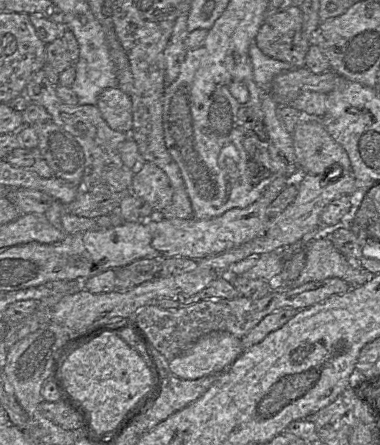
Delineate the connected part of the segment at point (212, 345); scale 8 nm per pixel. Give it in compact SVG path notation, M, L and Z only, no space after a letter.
M213 331L201 336L189 348L169 361L172 375L195 380L219 375L243 352L240 338L229 332Z

